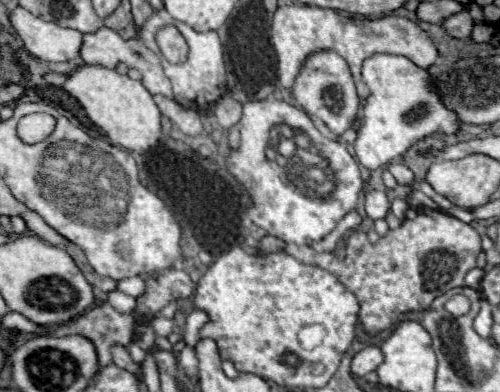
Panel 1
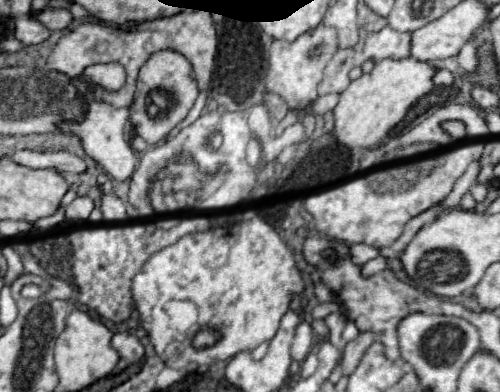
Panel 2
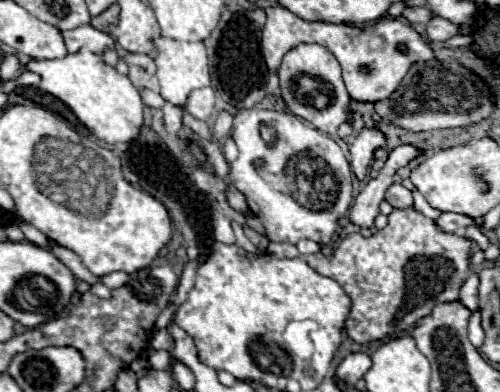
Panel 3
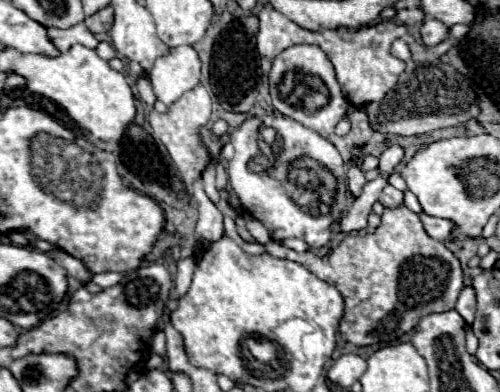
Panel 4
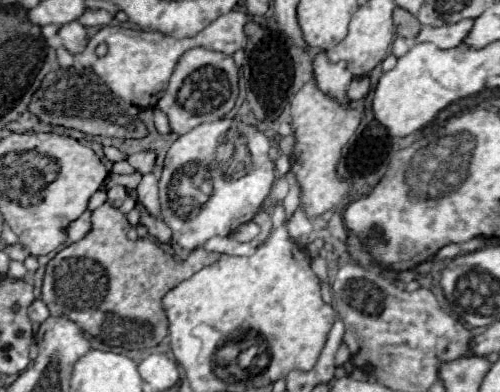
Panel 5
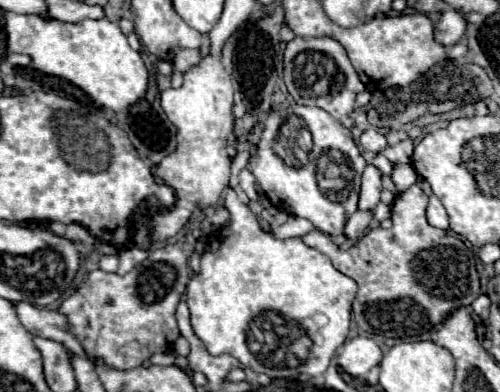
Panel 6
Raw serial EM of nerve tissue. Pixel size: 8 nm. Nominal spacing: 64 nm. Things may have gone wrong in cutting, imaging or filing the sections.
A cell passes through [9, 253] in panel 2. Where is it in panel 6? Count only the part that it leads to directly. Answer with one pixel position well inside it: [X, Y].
[482, 306]

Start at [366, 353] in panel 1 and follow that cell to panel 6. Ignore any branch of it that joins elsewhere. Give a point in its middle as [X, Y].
[360, 355]

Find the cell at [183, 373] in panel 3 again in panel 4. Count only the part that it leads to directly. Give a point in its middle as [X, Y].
[181, 384]

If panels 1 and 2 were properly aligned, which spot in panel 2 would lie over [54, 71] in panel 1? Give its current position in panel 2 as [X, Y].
[429, 71]

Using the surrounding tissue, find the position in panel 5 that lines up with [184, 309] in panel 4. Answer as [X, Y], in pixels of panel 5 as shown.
[315, 309]

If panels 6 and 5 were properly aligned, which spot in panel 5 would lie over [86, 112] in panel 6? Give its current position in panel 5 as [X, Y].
[442, 133]

